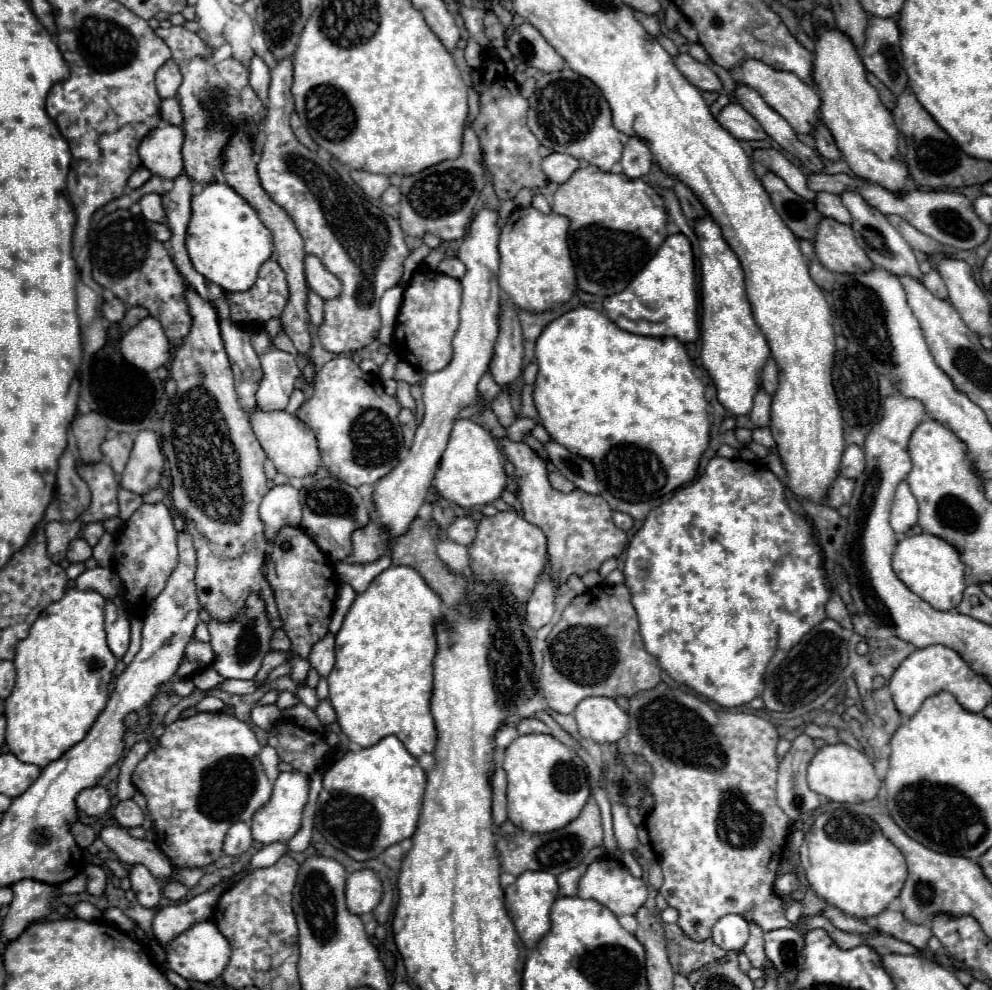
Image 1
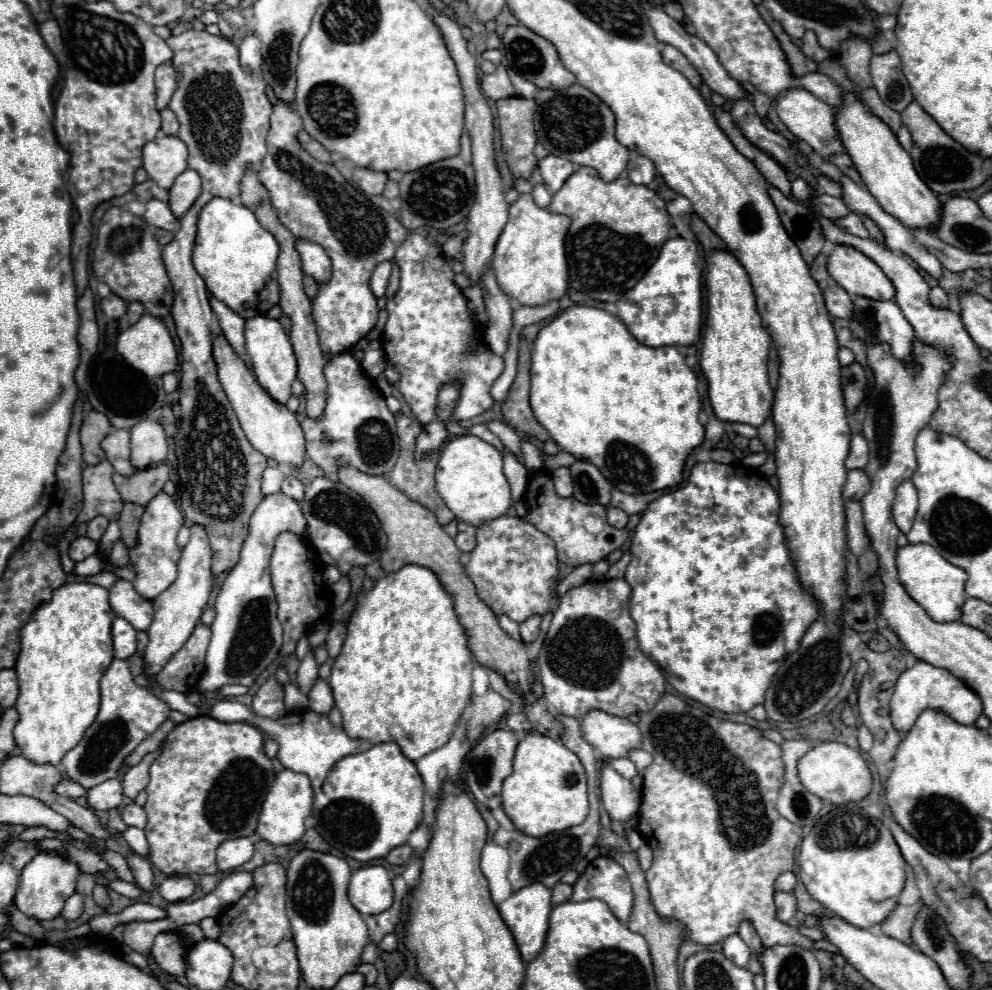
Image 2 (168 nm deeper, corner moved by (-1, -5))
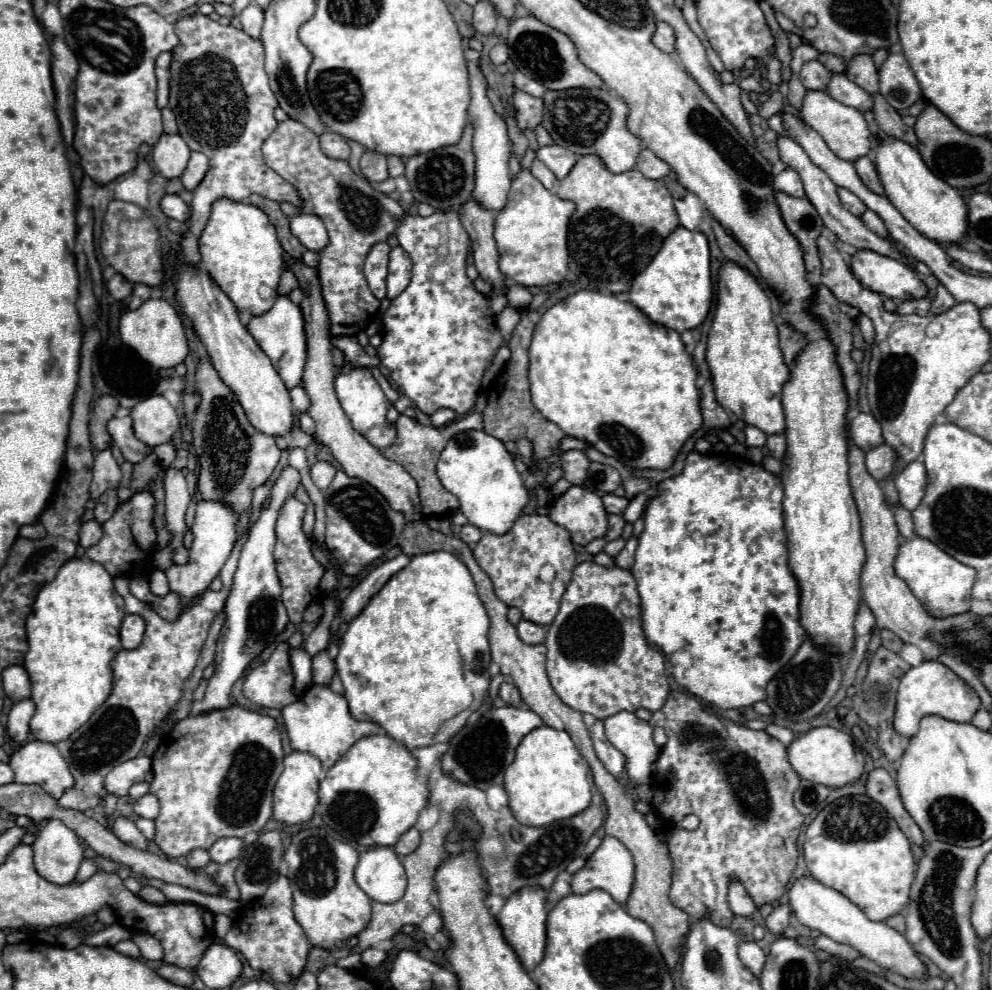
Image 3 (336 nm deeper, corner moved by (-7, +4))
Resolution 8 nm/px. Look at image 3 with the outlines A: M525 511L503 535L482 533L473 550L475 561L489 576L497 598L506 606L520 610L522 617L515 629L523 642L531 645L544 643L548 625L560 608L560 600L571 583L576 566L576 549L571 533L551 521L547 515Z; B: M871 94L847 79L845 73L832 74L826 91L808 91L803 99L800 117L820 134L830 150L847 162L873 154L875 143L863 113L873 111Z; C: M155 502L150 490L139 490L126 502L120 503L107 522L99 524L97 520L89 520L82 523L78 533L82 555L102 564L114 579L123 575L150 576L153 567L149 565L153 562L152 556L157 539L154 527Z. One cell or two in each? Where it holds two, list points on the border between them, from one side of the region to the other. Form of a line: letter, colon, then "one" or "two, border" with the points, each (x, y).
A: two, border (521, 618), (534, 623), (546, 626)
B: two, border (826, 90), (834, 99), (850, 105), (862, 113)
C: two, border (102, 524), (101, 537), (93, 545), (83, 550)

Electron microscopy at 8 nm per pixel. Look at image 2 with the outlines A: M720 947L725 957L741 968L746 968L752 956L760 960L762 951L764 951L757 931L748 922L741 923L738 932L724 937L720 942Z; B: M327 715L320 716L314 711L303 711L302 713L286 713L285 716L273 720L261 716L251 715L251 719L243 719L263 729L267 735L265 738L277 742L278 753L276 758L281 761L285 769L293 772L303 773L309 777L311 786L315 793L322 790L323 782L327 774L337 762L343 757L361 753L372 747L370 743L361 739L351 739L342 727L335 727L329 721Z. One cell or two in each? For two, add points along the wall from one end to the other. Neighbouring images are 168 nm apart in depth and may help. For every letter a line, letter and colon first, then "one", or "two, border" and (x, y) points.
A: two, border (738, 932), (738, 935), (753, 955)
B: one

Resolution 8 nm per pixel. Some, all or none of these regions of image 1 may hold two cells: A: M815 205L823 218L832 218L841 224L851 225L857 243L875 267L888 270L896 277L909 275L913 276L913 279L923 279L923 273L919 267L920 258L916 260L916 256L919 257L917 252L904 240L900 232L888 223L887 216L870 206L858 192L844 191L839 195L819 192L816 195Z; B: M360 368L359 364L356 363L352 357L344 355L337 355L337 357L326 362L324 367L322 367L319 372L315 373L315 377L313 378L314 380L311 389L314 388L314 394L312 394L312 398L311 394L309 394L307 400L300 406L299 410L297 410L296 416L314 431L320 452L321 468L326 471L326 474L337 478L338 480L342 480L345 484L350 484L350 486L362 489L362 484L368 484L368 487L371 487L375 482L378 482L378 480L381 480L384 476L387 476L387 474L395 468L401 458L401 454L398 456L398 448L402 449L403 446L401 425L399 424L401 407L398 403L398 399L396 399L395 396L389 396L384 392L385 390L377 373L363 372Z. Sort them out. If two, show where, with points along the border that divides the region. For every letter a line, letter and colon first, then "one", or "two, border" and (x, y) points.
A: two, border (839, 194), (841, 203), (851, 216), (851, 224)
B: one

